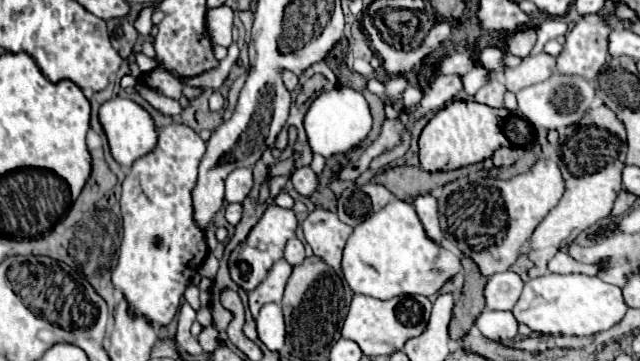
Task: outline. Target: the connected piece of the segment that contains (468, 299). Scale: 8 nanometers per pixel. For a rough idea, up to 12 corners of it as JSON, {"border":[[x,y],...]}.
{"border":[[465,263],[465,287],[455,301],[449,337],[461,339],[483,311],[485,283]]}

